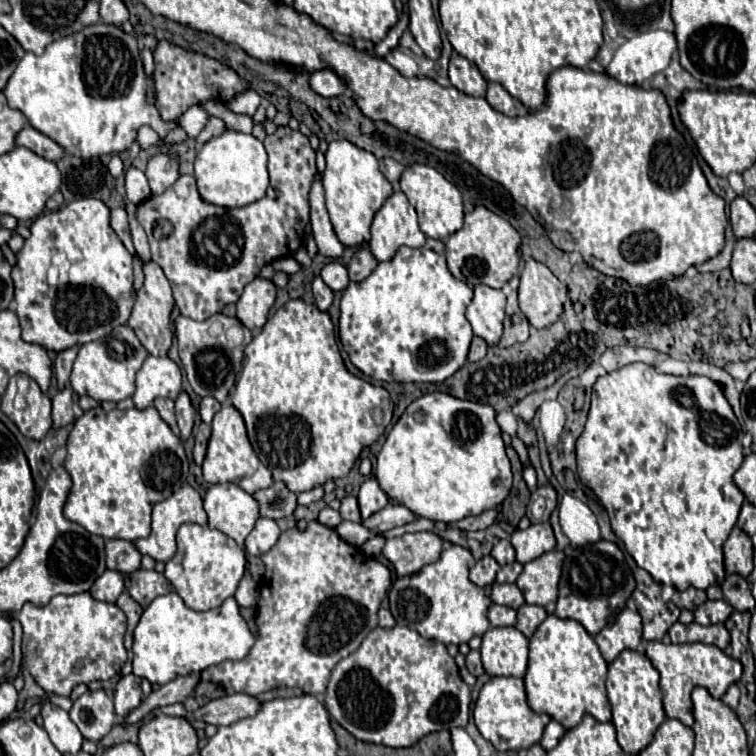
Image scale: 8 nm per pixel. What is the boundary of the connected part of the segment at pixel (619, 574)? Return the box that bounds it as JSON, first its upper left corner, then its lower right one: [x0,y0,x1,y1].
[554,542,636,636]

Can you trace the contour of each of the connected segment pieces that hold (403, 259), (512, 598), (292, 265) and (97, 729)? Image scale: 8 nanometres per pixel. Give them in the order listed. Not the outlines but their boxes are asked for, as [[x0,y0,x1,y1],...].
[[338,246,472,382],[490,582,526,608],[271,257,301,274],[70,690,116,742]]

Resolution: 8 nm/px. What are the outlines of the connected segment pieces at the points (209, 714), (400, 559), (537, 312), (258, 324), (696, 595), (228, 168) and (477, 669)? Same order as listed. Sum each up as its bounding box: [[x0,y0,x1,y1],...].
[[194,694,262,726],[384,532,444,576],[518,260,568,328],[236,276,278,334],[672,588,708,610],[194,130,269,208],[466,650,484,676]]

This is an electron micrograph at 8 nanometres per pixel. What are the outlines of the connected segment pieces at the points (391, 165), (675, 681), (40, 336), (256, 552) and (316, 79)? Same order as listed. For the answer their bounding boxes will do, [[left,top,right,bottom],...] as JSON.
[[384,158,404,186],[646,642,742,726],[12,198,136,352],[246,518,280,556],[310,70,346,96]]

